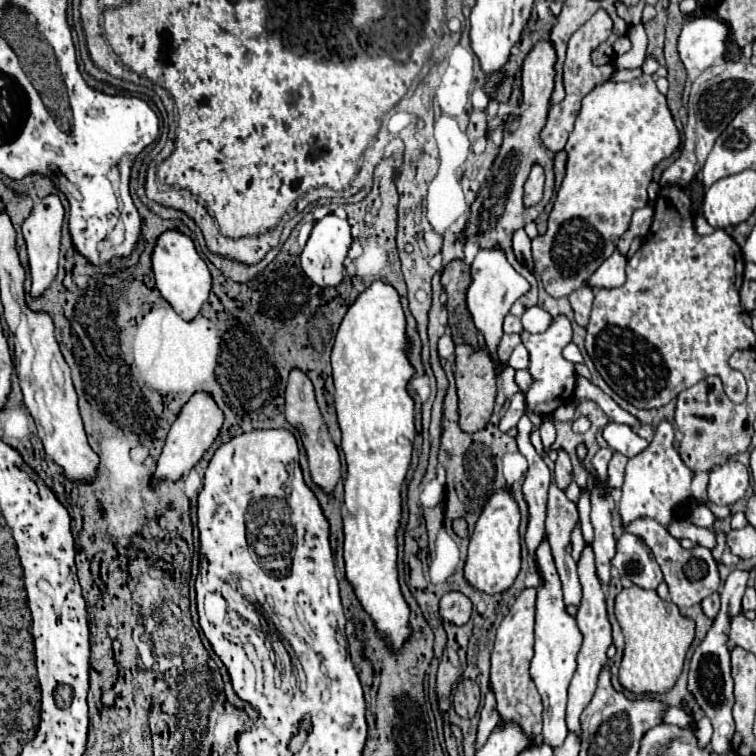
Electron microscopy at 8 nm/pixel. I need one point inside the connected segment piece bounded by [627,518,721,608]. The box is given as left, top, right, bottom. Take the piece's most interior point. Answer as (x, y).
(691, 575)

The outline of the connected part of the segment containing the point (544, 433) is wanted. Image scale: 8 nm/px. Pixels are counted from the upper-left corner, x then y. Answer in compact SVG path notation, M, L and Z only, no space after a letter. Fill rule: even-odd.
M543 416L543 426L539 428L539 432L541 432L541 440L543 440L545 450L549 450L549 446L555 440L555 428L553 428L553 418L551 416Z

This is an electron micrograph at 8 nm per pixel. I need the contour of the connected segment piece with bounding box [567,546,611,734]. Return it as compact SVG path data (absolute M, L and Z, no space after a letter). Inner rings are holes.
M585 546L581 560L577 564L579 570L579 578L581 578L581 586L583 586L583 600L579 606L579 614L577 614L577 624L579 630L583 634L583 644L577 656L577 670L575 676L571 680L569 686L569 704L567 704L567 726L571 732L579 734L579 714L585 710L587 702L591 700L591 694L595 694L597 688L597 678L603 670L603 666L607 664L607 648L611 646L611 624L607 620L607 610L605 610L605 594L599 582L599 576L595 572L595 562L593 562L593 550L591 546Z

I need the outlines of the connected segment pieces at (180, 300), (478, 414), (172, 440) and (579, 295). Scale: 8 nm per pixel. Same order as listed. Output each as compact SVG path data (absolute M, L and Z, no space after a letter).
M165 232L157 240L157 246L153 250L153 272L157 280L157 288L161 296L173 306L173 310L187 322L191 322L201 306L207 302L211 292L211 274L203 258L197 254L191 238L179 232Z
M459 344L455 350L455 380L457 380L457 394L459 394L459 414L461 414L461 426L467 432L475 432L481 430L491 414L493 414L493 406L495 406L495 396L497 396L497 372L495 372L495 362L489 356L489 352L485 350L483 344L479 344L477 348L469 346L469 344Z
M193 394L193 398L183 406L181 414L177 416L177 420L173 422L163 452L157 460L157 468L151 476L151 484L159 482L159 480L171 480L177 482L185 472L189 472L201 458L203 454L209 450L209 446L215 442L219 430L223 424L223 412L215 406L215 402L211 402L211 398L207 398L207 394Z
M583 284L579 290L569 294L573 312L575 312L575 320L581 326L587 326L589 322L589 312L591 312L591 304L593 304L593 288L589 284Z

